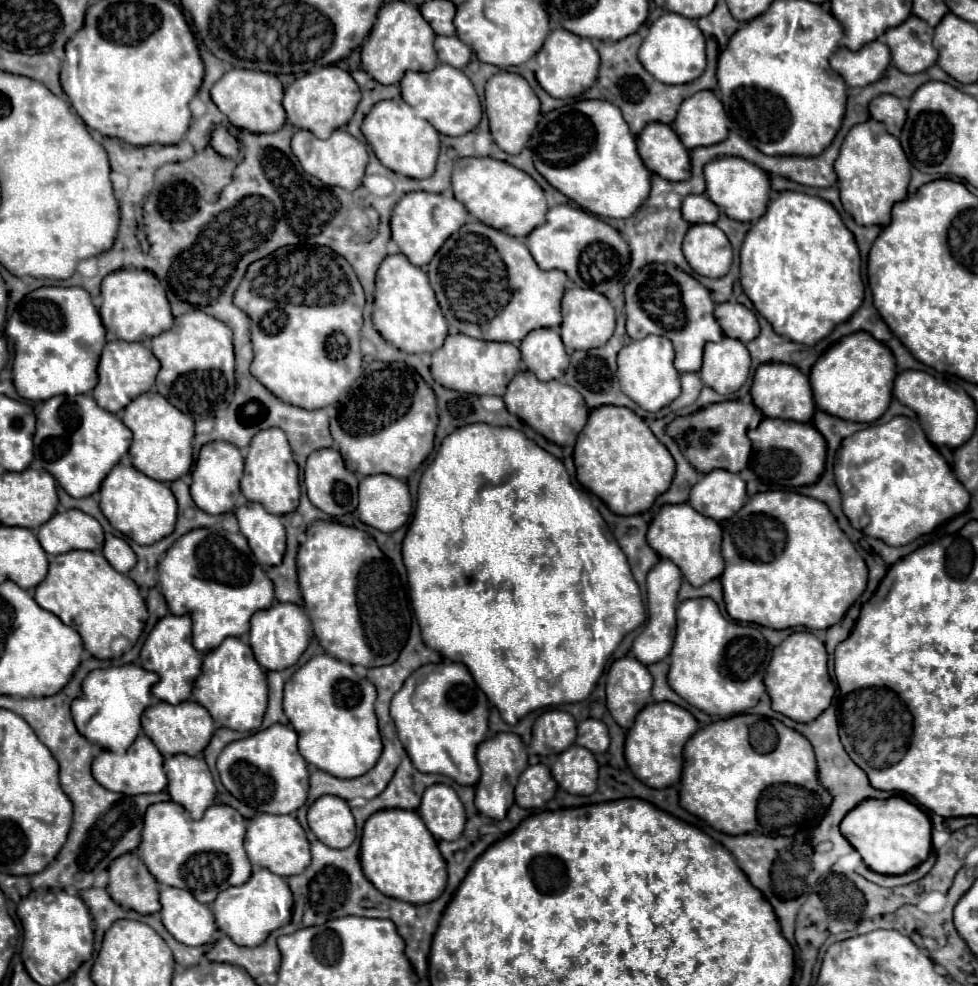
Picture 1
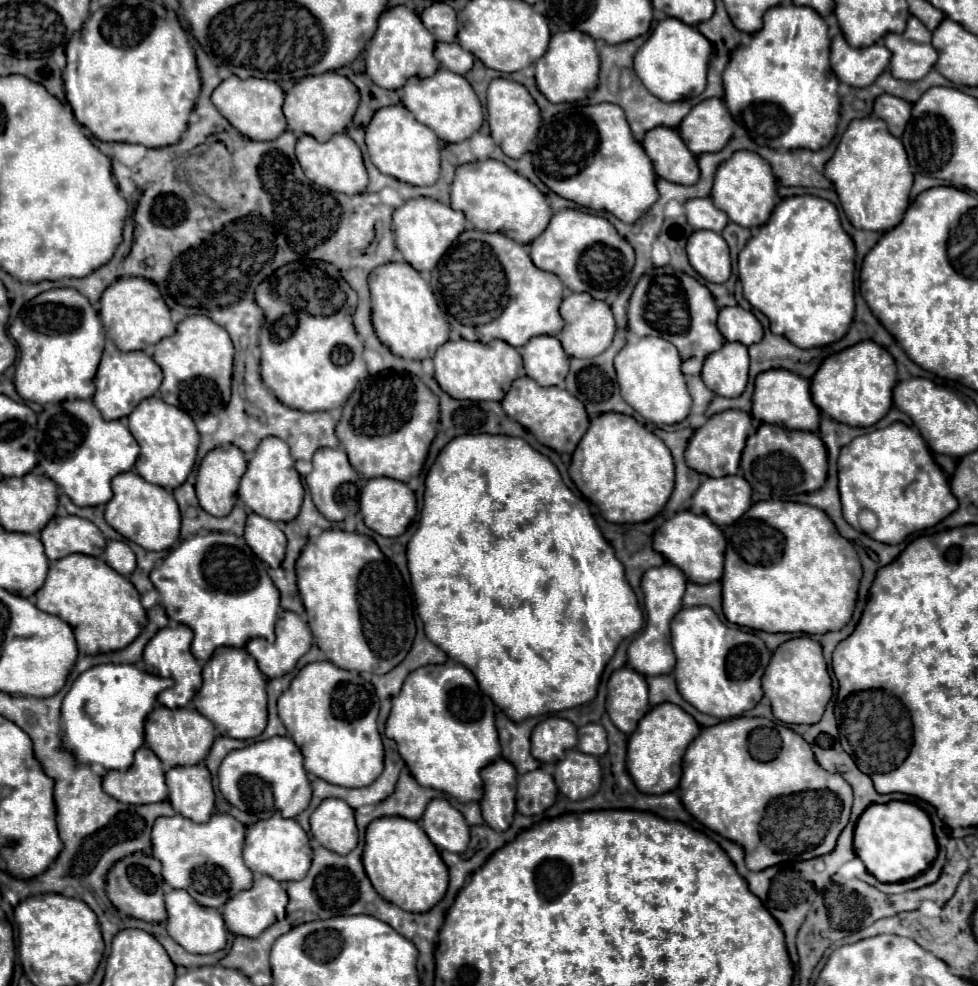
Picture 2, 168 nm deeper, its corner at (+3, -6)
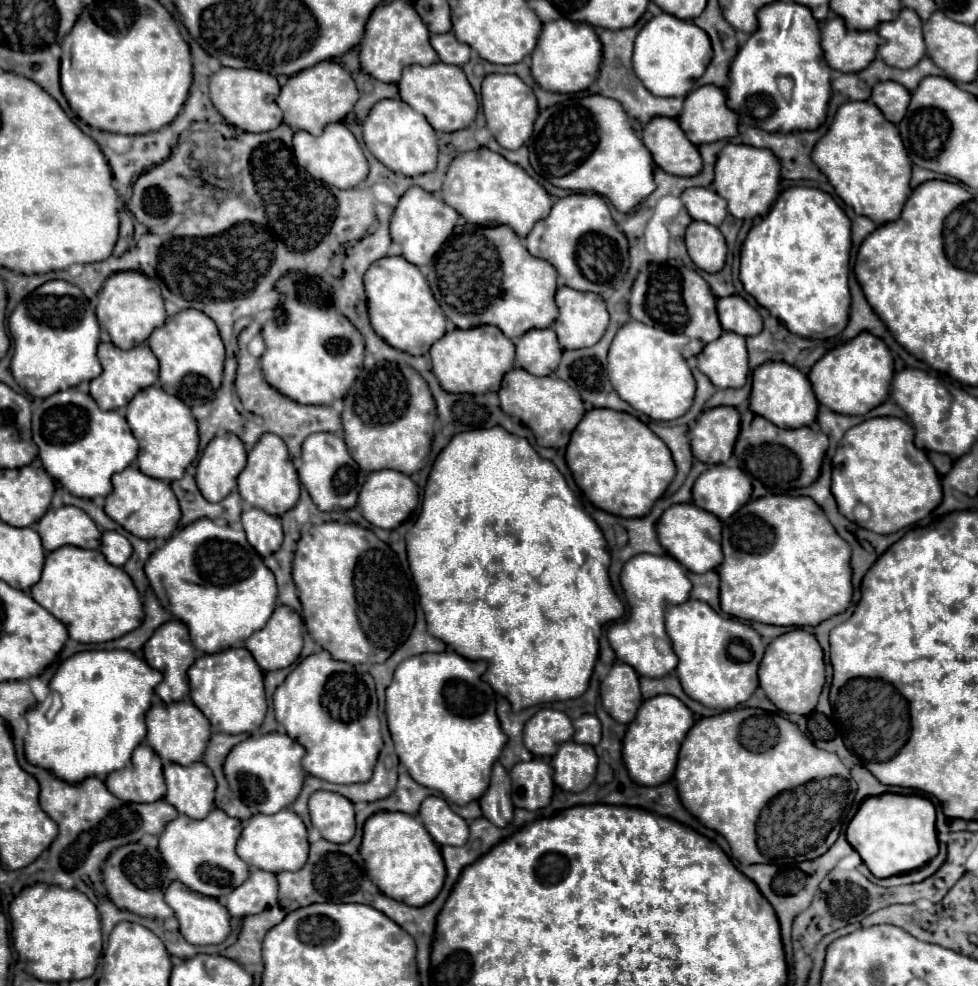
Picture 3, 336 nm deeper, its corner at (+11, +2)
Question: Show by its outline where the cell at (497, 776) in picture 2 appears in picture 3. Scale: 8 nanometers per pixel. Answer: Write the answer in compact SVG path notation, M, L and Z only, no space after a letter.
M496 762L494 774L490 788L486 794L480 798L482 814L488 818L492 824L503 828L513 819L514 806L511 799L511 782L507 770L502 768L502 764Z

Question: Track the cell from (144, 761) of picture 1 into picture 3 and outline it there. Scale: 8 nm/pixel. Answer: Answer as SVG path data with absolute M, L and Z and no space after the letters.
M140 744L132 762L106 778L108 790L124 802L156 802L166 796L162 762L148 744Z

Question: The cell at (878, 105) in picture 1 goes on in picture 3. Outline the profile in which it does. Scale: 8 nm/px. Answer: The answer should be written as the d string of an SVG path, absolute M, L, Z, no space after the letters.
M892 80L878 82L872 88L872 102L884 112L888 120L898 124L904 118L906 108L910 104L910 92L902 84Z

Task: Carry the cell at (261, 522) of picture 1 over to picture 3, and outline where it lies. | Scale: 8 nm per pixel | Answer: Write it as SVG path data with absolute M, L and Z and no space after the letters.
M248 508L242 512L242 524L248 542L260 556L274 554L282 544L282 524L276 516L266 514L260 508Z

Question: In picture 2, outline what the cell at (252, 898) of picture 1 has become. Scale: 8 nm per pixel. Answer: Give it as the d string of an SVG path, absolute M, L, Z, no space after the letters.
M260 876L254 880L252 888L238 892L234 898L230 898L222 908L220 914L224 918L226 928L234 934L234 936L246 936L246 938L258 938L268 926L272 926L278 920L284 920L286 916L286 904L288 904L288 896L282 888L280 882L276 882L270 876Z

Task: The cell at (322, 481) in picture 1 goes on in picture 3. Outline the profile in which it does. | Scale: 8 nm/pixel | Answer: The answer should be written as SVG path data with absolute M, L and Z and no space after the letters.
M326 432L312 434L308 436L308 440L304 440L302 466L298 470L298 476L302 486L314 500L314 504L324 512L330 512L332 508L350 510L358 502L360 488L366 480L366 472L348 454L344 438L340 434L326 434Z

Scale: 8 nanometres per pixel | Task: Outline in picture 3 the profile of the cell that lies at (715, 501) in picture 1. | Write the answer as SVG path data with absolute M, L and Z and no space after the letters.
M716 464L698 476L692 488L692 502L720 520L726 520L750 500L750 494L752 484L740 468Z

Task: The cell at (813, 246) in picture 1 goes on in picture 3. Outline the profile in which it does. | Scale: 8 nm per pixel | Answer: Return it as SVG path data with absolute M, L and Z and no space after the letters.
M792 186L784 190L772 210L754 224L744 240L740 254L740 280L744 290L756 298L758 304L786 324L786 328L804 338L826 340L840 334L848 324L850 310L850 218L836 204L836 200L818 188Z

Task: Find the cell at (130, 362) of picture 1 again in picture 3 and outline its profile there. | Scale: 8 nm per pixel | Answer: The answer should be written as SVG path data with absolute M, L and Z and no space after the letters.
M112 342L100 344L98 346L98 360L102 364L102 374L90 382L90 396L104 410L124 408L134 398L136 392L158 382L158 360L146 344L136 346L132 350L120 350Z

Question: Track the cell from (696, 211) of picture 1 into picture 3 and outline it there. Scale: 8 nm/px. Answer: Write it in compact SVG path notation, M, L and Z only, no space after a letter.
M688 188L680 196L694 220L720 226L728 214L726 200L712 188Z

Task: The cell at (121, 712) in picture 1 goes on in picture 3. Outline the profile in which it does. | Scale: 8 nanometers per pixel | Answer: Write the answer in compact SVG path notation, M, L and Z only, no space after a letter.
M92 650L70 656L56 668L48 684L52 692L48 712L58 712L54 720L32 716L32 708L26 712L26 760L68 784L80 784L90 776L108 776L128 766L134 748L146 736L144 716L160 680L160 672L130 650Z

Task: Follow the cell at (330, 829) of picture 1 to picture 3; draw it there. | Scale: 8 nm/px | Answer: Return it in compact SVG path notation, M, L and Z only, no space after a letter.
M314 792L308 802L310 818L314 828L322 834L324 840L332 842L350 842L356 834L354 804L336 794L336 792Z

